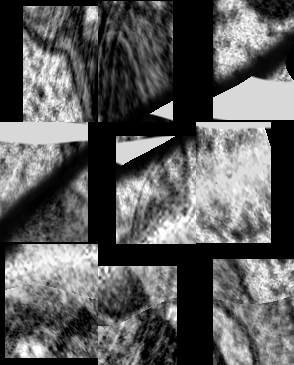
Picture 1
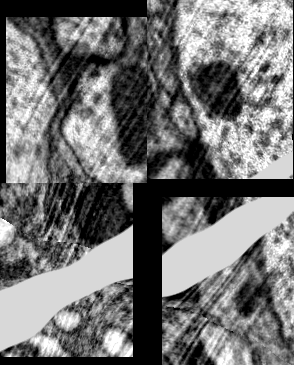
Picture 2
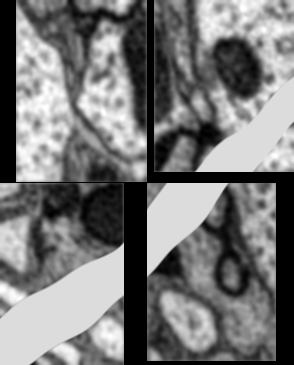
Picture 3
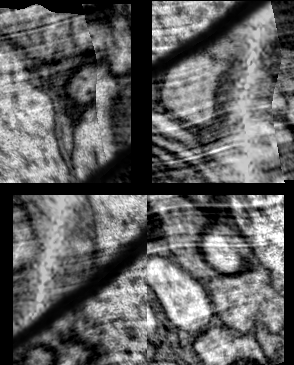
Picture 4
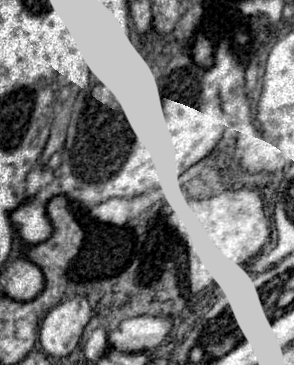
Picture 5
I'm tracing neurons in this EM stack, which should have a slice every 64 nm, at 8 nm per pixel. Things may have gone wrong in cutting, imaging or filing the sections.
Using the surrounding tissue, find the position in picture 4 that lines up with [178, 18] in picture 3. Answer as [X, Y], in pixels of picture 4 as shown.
[83, 255]

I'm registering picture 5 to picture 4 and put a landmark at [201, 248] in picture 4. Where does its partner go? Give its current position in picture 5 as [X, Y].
[42, 280]

